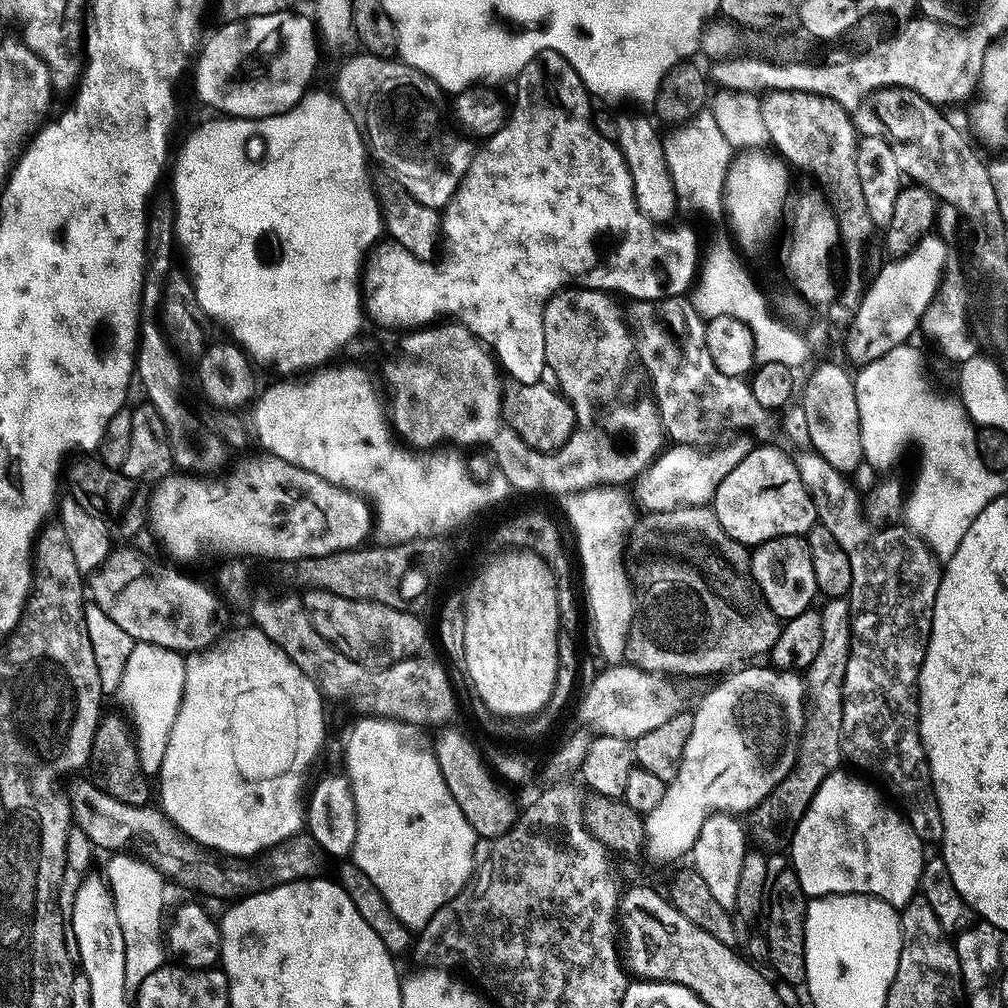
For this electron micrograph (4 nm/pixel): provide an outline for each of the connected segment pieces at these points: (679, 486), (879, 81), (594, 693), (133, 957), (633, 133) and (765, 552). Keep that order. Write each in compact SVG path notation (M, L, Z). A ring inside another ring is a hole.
M744 434L737 435L730 444L713 447L711 450L700 451L688 444L673 443L665 447L660 455L652 461L641 476L636 477L636 500L648 511L648 514L670 512L673 508L685 506L704 506L716 494L716 487L726 478L748 451L754 446L753 441ZM728 444L728 445L727 445ZM672 447L672 448L671 448Z
M923 16L911 17L906 23L892 38L884 38L870 52L835 53L837 64L848 64L848 96L838 101L838 105L854 112L872 94L886 89L917 91L936 106L956 104L975 95L985 52L1002 35L988 32L985 19L980 16L963 29L943 25Z
M616 662L592 680L580 712L595 733L613 736L626 741L638 739L642 734L662 726L662 722L674 718L674 714L685 711L683 683L658 672L643 672L627 662Z
M118 854L109 860L104 872L124 937L125 986L132 994L140 988L147 975L160 968L166 960L162 918L166 880L151 861L144 860L128 854Z
M628 112L619 113L616 116L618 138L614 143L622 157L622 163L630 170L632 193L636 196L638 210L642 210L646 218L657 222L668 222L676 212L678 197L674 190L672 175L666 166L663 141L659 135L656 137L653 121L649 120L644 116L631 116Z
M783 536L755 545L751 558L756 587L766 598L770 610L774 610L781 621L794 618L813 607L812 599L817 599L818 593L814 582L814 562L804 536Z

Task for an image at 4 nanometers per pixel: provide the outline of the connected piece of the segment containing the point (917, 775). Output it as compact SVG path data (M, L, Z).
M807 450L800 457L795 457L795 468L799 472L801 482L808 488L809 495L812 496L812 502L816 507L816 518L818 523L826 526L826 530L830 530L830 534L834 534L834 538L838 538L838 546L842 546L842 550L846 550L852 558L852 589L848 591L847 602L852 607L852 645L850 646L850 658L846 662L846 678L844 679L844 705L842 706L842 738L840 745L844 751L843 759L848 760L853 764L853 769L859 770L861 773L867 774L869 777L877 776L881 780L883 791L898 805L899 811L903 812L908 817L910 826L914 830L914 834L918 834L918 838L923 840L925 845L939 845L942 841L942 814L940 807L936 801L934 794L934 786L932 785L932 775L930 774L930 766L928 759L924 753L922 746L922 738L920 737L920 702L916 687L918 686L918 678L922 670L922 662L926 658L926 650L928 649L928 639L932 633L932 619L934 618L934 598L938 598L938 586L942 575L942 564L935 552L924 543L923 540L915 535L908 534L904 540L904 545L901 546L900 552L888 552L884 556L884 560L879 560L872 552L860 552L860 548L864 548L868 544L868 529L870 524L865 519L865 513L862 511L862 496L852 489L852 484L847 475L839 472L813 450Z

